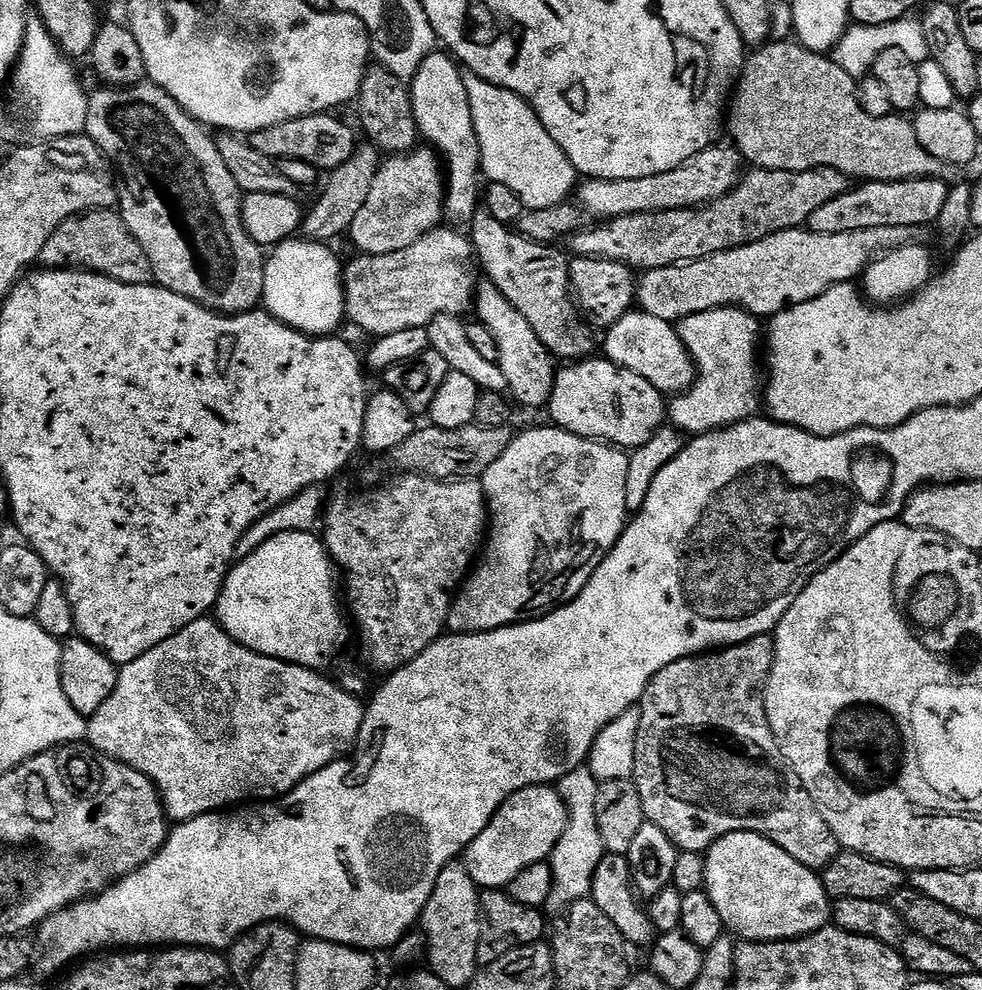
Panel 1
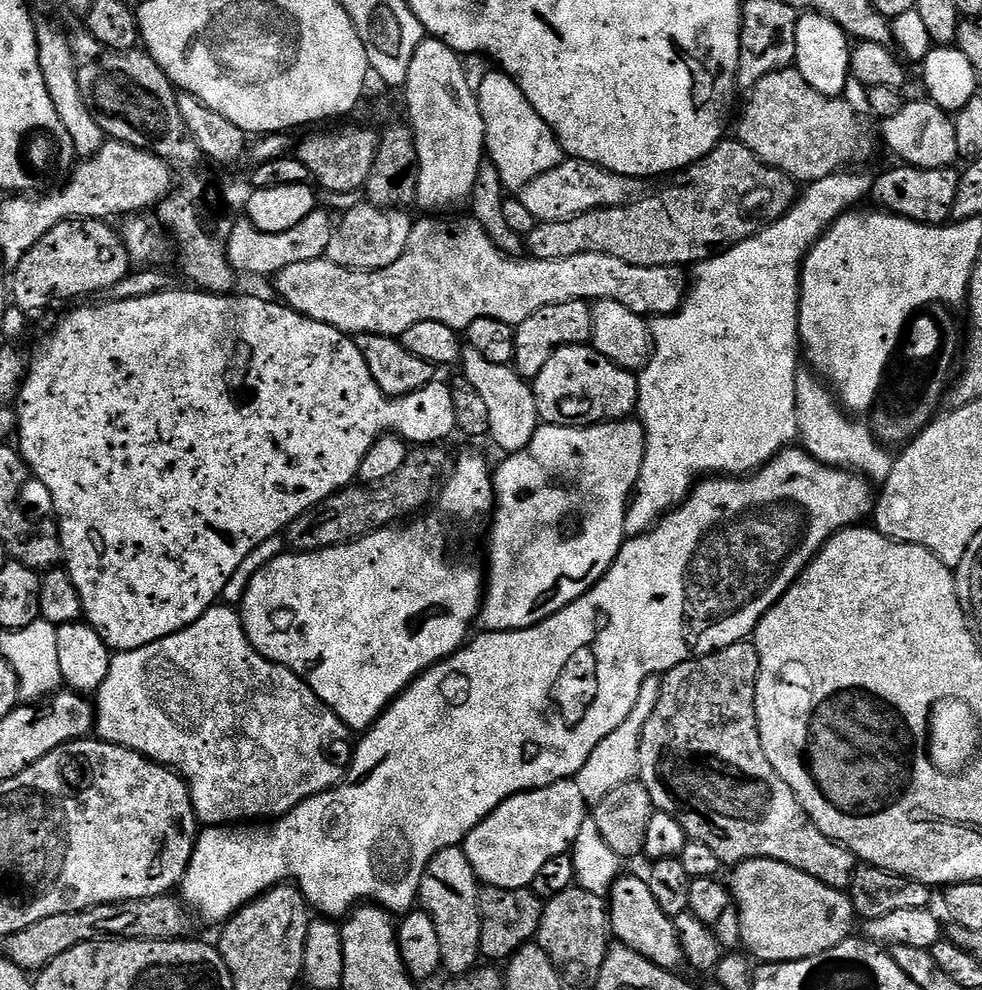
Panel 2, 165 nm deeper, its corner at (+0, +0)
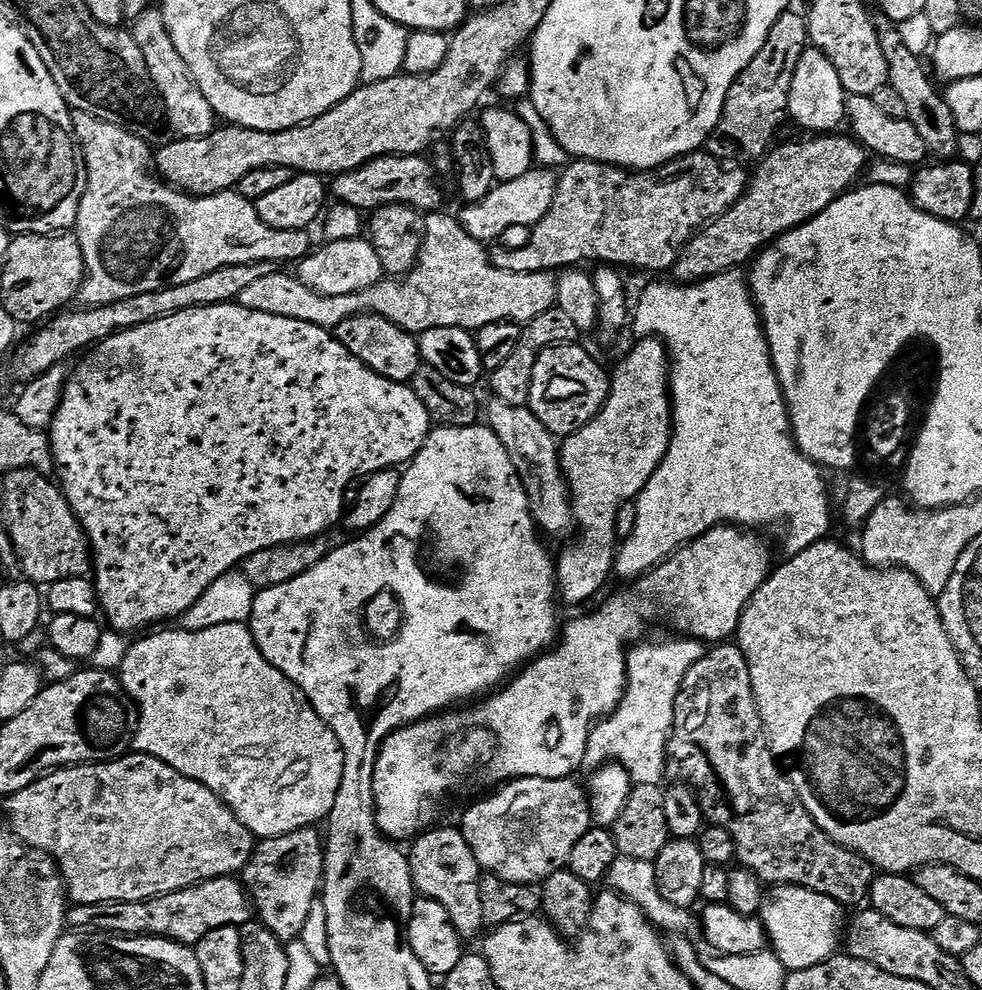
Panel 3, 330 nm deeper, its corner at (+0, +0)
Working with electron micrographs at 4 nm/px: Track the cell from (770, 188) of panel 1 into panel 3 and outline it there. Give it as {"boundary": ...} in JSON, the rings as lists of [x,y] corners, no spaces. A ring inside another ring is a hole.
{"boundary":[[[707,150],[691,152],[661,168],[651,168],[645,172],[617,168],[615,164],[603,164],[597,160],[573,159],[559,173],[554,202],[546,218],[531,228],[530,242],[519,250],[493,247],[490,252],[492,261],[500,270],[510,270],[514,274],[555,273],[557,270],[587,265],[587,260],[600,260],[596,262],[621,269],[641,268],[644,272],[675,269],[693,236],[726,214],[730,206],[743,198],[750,179],[749,169],[744,168],[747,167],[743,163],[729,162]]]}

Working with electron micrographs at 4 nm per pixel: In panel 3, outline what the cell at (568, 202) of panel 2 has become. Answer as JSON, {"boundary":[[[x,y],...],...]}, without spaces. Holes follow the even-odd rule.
{"boundary":[[[544,166],[533,167],[531,172],[522,174],[522,178],[497,183],[495,188],[488,191],[486,198],[469,203],[468,209],[462,214],[459,213],[458,219],[475,240],[481,242],[499,241],[500,235],[509,226],[533,228],[535,224],[542,222],[542,218],[546,218],[556,197],[557,183],[558,176],[555,171]]]}

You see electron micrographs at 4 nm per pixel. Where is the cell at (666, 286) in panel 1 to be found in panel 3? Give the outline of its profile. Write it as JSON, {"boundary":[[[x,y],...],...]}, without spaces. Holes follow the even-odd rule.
{"boundary":[[[447,211],[429,212],[424,217],[426,222],[426,234],[422,242],[420,257],[412,271],[407,276],[399,278],[385,278],[379,280],[368,290],[362,290],[358,294],[338,294],[327,296],[306,286],[295,274],[277,270],[274,274],[266,274],[266,278],[258,278],[246,290],[242,290],[239,303],[250,310],[258,310],[262,314],[278,314],[282,318],[298,318],[298,322],[310,322],[319,328],[335,330],[338,322],[346,322],[359,312],[373,312],[382,314],[390,322],[402,326],[406,331],[419,334],[426,330],[434,330],[438,326],[454,326],[475,330],[486,326],[490,322],[502,322],[512,320],[515,324],[526,325],[538,314],[546,314],[546,310],[556,307],[556,295],[558,286],[556,276],[550,272],[527,272],[526,274],[514,274],[510,270],[500,270],[494,266],[489,249],[479,240],[475,240],[467,232],[455,215],[447,216]]]}

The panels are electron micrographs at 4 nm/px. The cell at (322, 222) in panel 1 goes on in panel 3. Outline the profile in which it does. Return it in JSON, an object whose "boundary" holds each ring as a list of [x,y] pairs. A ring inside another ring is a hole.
{"boundary":[[[73,112],[72,121],[88,171],[86,194],[78,206],[78,218],[74,234],[82,246],[84,258],[84,285],[78,297],[81,305],[93,308],[134,294],[150,294],[150,290],[162,290],[166,286],[182,286],[182,282],[194,282],[202,274],[214,274],[222,266],[243,264],[295,265],[313,251],[314,243],[305,230],[274,230],[258,218],[255,203],[229,190],[213,196],[193,196],[173,188],[167,180],[154,174],[154,152],[149,141],[138,138],[114,122],[106,122],[91,112]]]}

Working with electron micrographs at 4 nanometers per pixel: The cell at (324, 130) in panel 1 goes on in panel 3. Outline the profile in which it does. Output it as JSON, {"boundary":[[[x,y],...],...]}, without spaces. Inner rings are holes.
{"boundary":[[[427,155],[383,156],[374,158],[349,172],[341,172],[330,184],[337,201],[361,210],[375,210],[387,204],[405,204],[422,213],[438,212],[445,207],[444,188],[432,169]]]}

